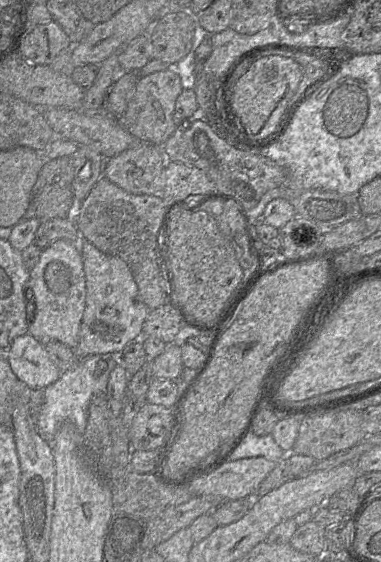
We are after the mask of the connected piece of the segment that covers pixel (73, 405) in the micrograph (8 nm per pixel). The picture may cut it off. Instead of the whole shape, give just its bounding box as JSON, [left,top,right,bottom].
[36,354,119,445]

